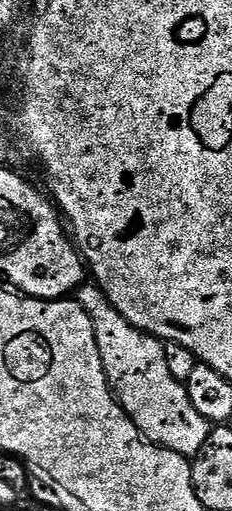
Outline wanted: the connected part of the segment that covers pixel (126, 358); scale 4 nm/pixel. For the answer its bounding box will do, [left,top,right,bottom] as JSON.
[77,283,212,458]

